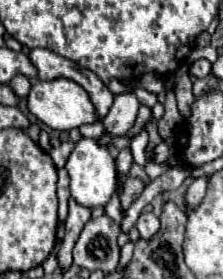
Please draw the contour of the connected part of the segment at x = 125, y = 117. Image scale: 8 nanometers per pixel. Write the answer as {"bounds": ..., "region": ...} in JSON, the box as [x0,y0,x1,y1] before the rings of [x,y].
{"bounds":[98,92,140,146],"region":[[[132,92],[118,94],[114,98],[114,104],[112,104],[110,112],[102,120],[102,124],[106,126],[108,134],[102,136],[98,142],[108,146],[112,142],[112,138],[126,134],[132,128],[136,116],[138,116],[138,108],[140,108],[140,104],[138,104],[138,100],[136,100],[136,96]]]}

